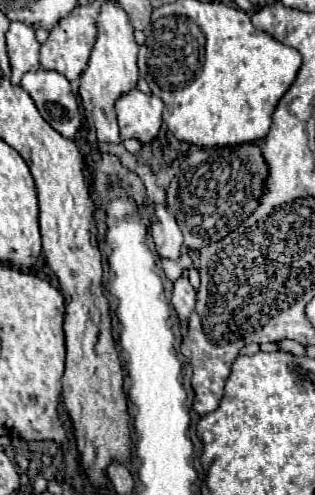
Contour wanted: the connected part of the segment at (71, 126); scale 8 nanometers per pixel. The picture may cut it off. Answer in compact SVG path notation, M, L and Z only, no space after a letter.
M31 71L21 79L21 87L35 101L41 117L63 137L73 139L81 127L79 103L71 93L71 85L65 75L57 71Z

